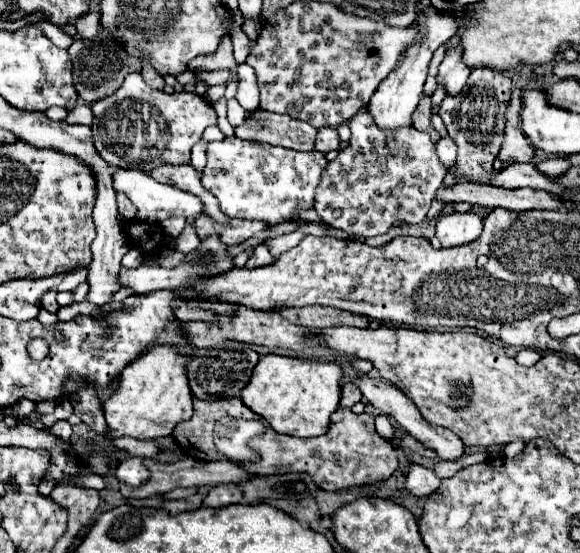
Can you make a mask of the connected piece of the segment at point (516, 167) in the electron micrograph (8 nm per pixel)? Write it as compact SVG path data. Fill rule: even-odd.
M514 163L510 166L504 166L502 171L499 171L490 180L486 180L486 184L505 189L528 186L528 188L541 189L552 194L558 194L564 190L560 184L556 184L554 178L542 176L531 163Z

